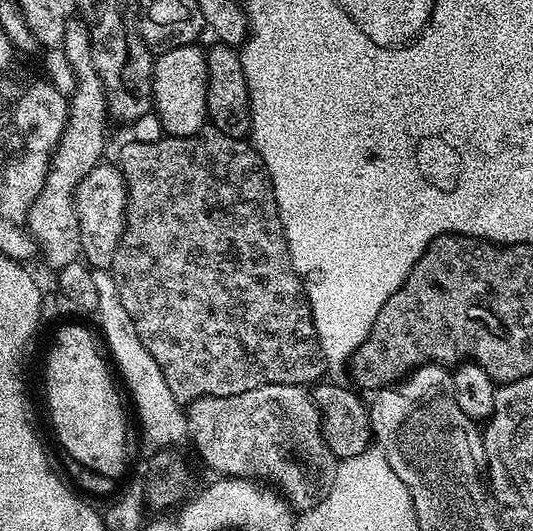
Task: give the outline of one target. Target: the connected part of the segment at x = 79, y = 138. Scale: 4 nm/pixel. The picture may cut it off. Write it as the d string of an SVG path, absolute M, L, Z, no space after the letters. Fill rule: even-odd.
M80 16L70 17L65 35L63 36L63 49L70 66L74 70L75 90L69 98L69 122L61 133L61 141L57 143L57 149L49 163L49 171L45 177L43 188L35 200L35 204L29 209L27 232L37 243L40 257L45 257L45 262L53 272L62 270L67 264L78 261L81 253L81 233L79 232L79 220L75 209L75 195L77 185L85 179L96 166L102 165L101 153L105 150L105 122L109 118L109 109L105 103L105 89L99 80L99 74L95 72L95 62L91 60L91 36L89 27L84 18Z

